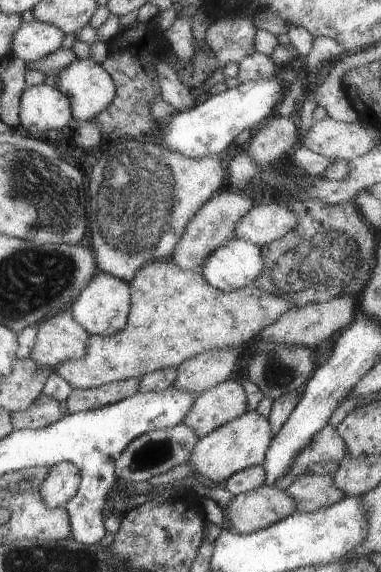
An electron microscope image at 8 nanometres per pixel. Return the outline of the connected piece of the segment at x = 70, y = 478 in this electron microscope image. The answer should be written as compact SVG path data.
M61 461L53 465L40 484L42 501L49 508L65 506L77 494L80 480L80 470L72 462Z

